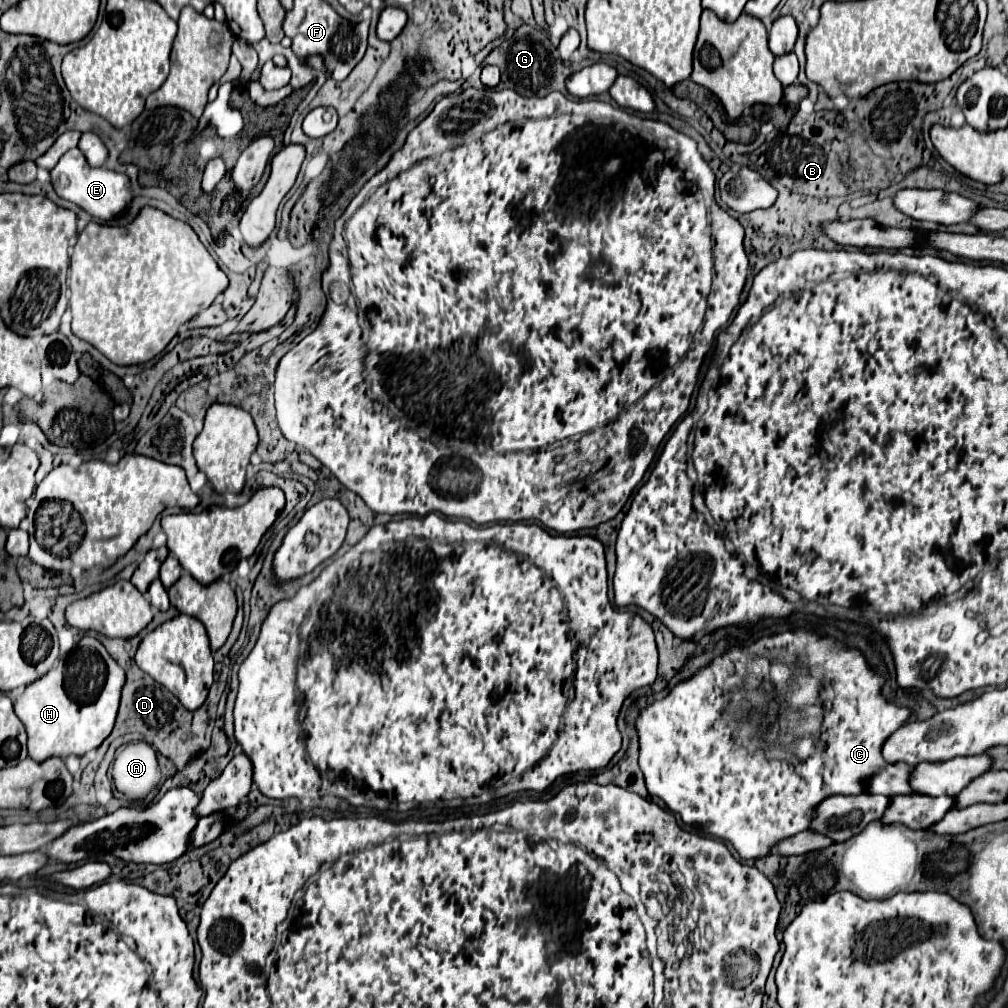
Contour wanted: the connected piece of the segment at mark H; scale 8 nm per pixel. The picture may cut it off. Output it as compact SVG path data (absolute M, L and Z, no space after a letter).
M83 637L57 667L27 685L15 701L15 715L27 729L29 757L33 761L45 761L47 757L65 759L69 755L83 757L87 751L97 749L113 729L123 683L125 673L107 649L97 639Z

